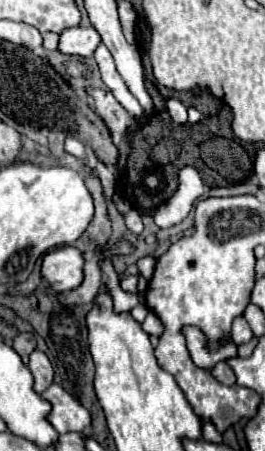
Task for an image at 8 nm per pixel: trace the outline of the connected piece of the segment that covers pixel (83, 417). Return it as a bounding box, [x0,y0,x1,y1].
[43,383,91,433]

